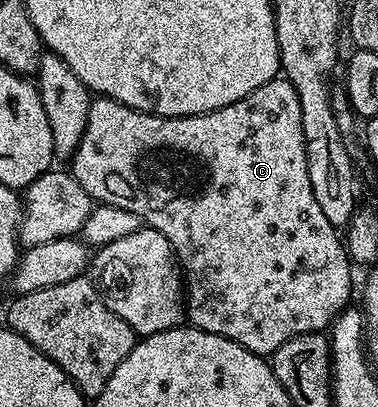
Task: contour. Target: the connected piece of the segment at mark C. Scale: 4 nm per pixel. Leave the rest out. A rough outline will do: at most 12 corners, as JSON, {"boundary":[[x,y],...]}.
{"boundary":[[288,80],[201,116],[93,99],[70,171],[255,356],[353,265]]}

